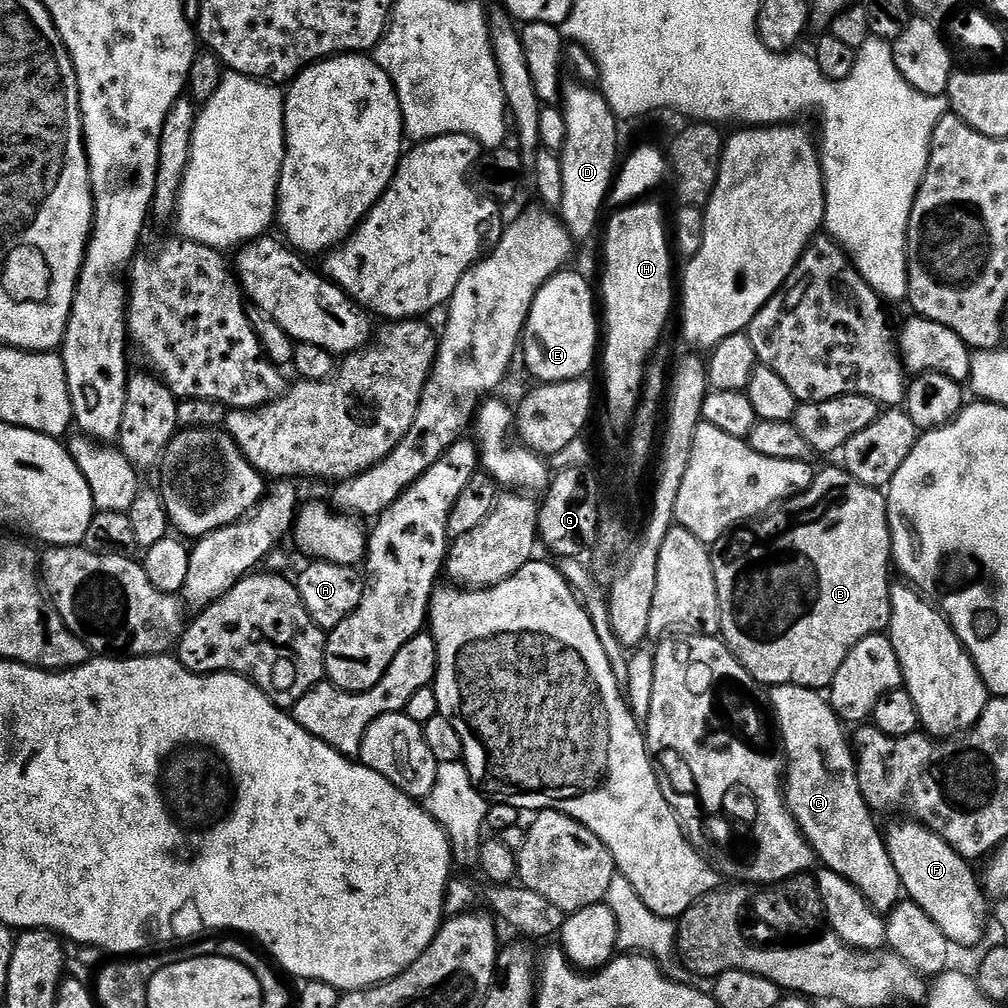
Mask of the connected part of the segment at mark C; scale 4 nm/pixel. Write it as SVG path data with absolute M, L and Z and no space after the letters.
M777 684L771 689L770 692L770 711L774 717L775 727L778 729L778 736L782 741L782 747L784 755L786 757L786 779L784 782L784 801L788 804L790 814L798 822L801 834L808 839L808 844L813 850L815 859L824 863L823 867L829 872L834 874L842 874L842 878L846 878L846 882L850 882L855 888L863 894L866 898L866 902L870 902L870 906L881 914L887 914L894 910L894 906L900 903L902 899L902 889L900 886L900 879L898 878L898 870L894 870L894 862L890 862L890 854L888 853L888 845L886 843L885 833L880 832L880 828L876 825L877 817L874 815L871 808L869 808L866 798L862 794L860 789L860 774L858 771L858 760L854 755L853 745L844 737L844 731L846 731L845 725L842 723L839 716L836 715L831 704L827 699L815 688L803 688L802 686L794 686L793 684Z

